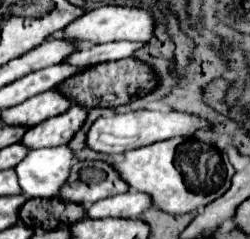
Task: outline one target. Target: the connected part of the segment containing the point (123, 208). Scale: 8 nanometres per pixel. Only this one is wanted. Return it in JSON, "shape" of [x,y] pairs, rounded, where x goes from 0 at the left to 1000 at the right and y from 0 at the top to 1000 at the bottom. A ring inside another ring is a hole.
{"shape":[[[496,803],[448,828],[416,828],[360,862],[336,862],[352,912],[552,912],[584,870],[600,870],[592,820],[568,803]]]}

